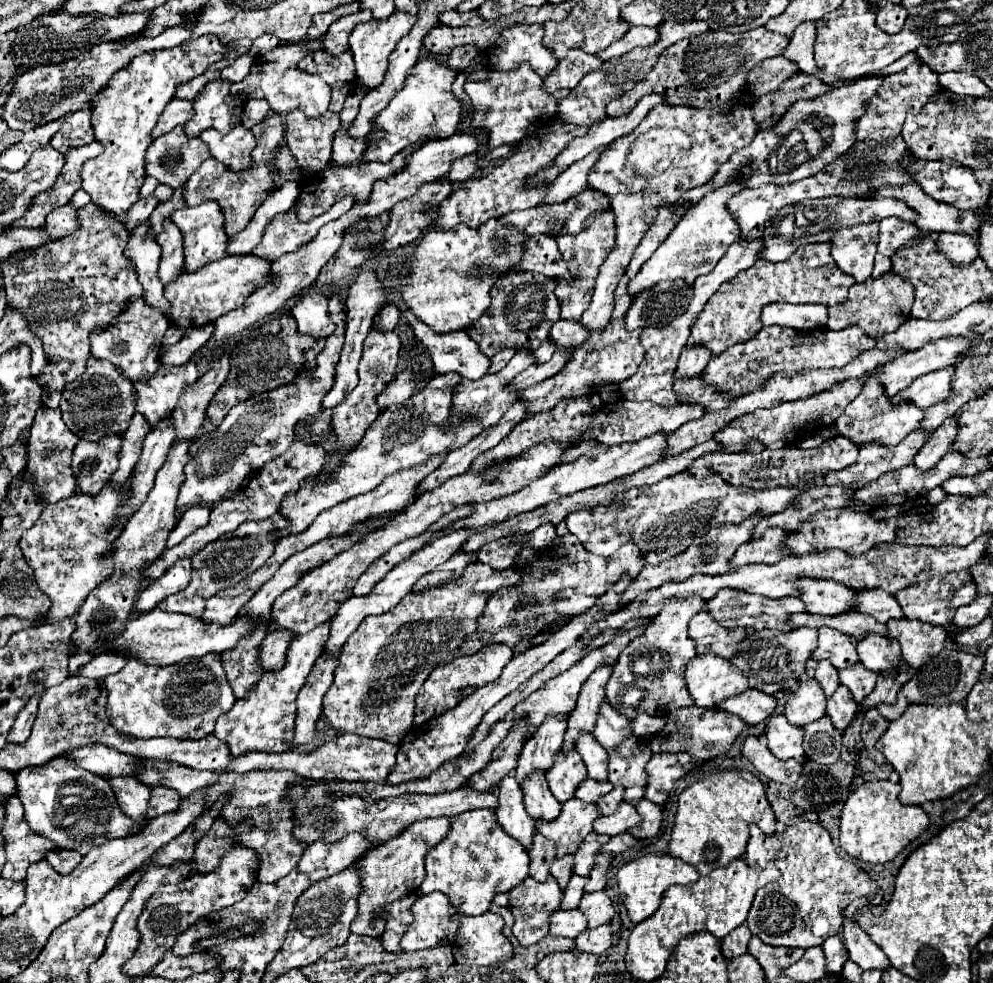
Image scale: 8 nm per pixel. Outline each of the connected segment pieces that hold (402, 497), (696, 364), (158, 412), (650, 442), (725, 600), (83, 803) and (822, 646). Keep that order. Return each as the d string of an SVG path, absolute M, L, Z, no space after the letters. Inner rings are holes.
M448 452L430 456L424 464L418 464L416 468L408 468L408 470L402 470L402 472L396 472L396 474L388 476L388 480L384 480L382 484L378 484L372 492L366 492L364 496L354 496L352 500L346 500L344 504L338 504L336 508L330 508L328 512L322 512L322 514L310 524L308 530L300 532L300 536L284 536L284 540L278 540L278 542L276 542L276 550L274 550L274 554L266 560L264 566L260 566L260 568L258 568L252 576L248 576L246 580L238 582L234 588L228 588L226 592L222 592L222 596L224 596L224 594L228 594L228 596L242 594L242 592L248 590L248 588L250 588L250 590L258 590L264 582L268 582L268 580L274 576L276 568L280 568L280 564L282 564L284 560L288 560L290 556L294 556L296 552L302 552L304 548L310 548L312 544L316 544L316 542L320 542L320 540L324 540L324 538L342 536L342 534L346 534L348 530L352 530L356 524L360 524L362 520L368 520L370 516L378 516L378 514L382 514L382 512L406 508L408 504L412 504L412 502L416 500L416 496L418 496L418 494L416 494L416 488L420 486L420 480L424 480L424 476L428 476L430 472L434 472L434 470L442 464L442 460L444 460L446 454L448 454Z
M704 344L684 346L684 352L680 354L678 368L676 368L676 378L680 378L680 376L688 378L688 376L702 374L710 356L712 356L712 352L708 352L708 348L704 348Z
M192 360L182 364L182 366L160 364L160 368L156 370L156 374L150 378L148 384L134 384L134 394L136 394L136 400L138 400L136 410L148 420L148 424L152 428L156 428L156 424L160 424L166 416L170 416L174 412L174 408L178 404L178 396L184 392L186 384L196 382L198 376L200 376L200 372L198 372L196 364L192 364Z
M660 432L656 436L648 436L648 438L640 440L636 444L620 444L620 448L604 448L604 444L600 444L600 446L592 448L588 454L580 456L578 460L552 468L550 472L536 478L532 484L524 486L522 490L518 490L514 494L502 496L502 498L492 500L492 502L476 504L476 510L468 518L458 520L452 528L454 530L464 528L464 526L466 528L478 528L478 526L484 526L490 522L502 522L502 520L508 520L516 514L522 514L522 512L528 512L528 510L538 508L542 504L548 504L552 500L558 500L562 496L568 496L568 494L574 494L574 492L580 492L580 490L586 490L592 486L600 486L600 484L612 482L612 480L628 476L628 474L634 474L634 472L650 466L652 462L662 460L660 452L664 452L664 436L660 436Z
M722 588L712 600L706 602L706 612L724 628L752 628L752 630L762 630L762 628L774 628L788 632L792 626L788 624L788 616L794 612L804 612L804 604L800 598L766 598L766 596L756 596L748 592L740 592L736 588Z
M60 756L36 768L24 768L16 772L16 784L26 810L24 818L30 828L60 844L60 848L86 854L86 844L102 844L110 838L124 838L132 830L138 832L138 824L120 812L110 784L106 784L104 778L78 768L72 758ZM104 784L106 790L100 790Z
M818 628L818 646L812 654L814 660L830 660L838 670L858 662L856 640L844 636L834 628Z

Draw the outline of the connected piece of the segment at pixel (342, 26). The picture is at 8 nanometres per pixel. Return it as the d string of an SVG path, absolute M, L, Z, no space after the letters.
M360 10L356 14L350 14L350 16L336 20L328 28L328 32L324 34L324 38L320 42L320 50L332 52L334 56L346 52L348 50L348 36L354 30L354 26L360 22L370 22L370 20L372 20L372 12L368 12L368 10Z

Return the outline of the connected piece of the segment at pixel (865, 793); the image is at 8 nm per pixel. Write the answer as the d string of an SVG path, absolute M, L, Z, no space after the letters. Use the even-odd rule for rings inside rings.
M872 780L848 796L840 816L840 846L848 856L870 864L888 862L928 828L928 814L920 806L900 804L898 794L900 786L896 782Z

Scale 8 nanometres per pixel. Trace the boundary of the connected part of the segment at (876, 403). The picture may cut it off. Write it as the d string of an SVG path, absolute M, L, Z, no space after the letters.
M868 376L866 384L862 386L862 392L848 404L844 414L836 420L838 432L842 436L848 436L854 444L866 444L870 440L878 440L882 444L894 446L898 444L908 432L916 430L924 412L916 408L914 404L900 404L900 408L892 408L892 398L884 396L884 390L880 390L880 382L876 382L876 376Z

